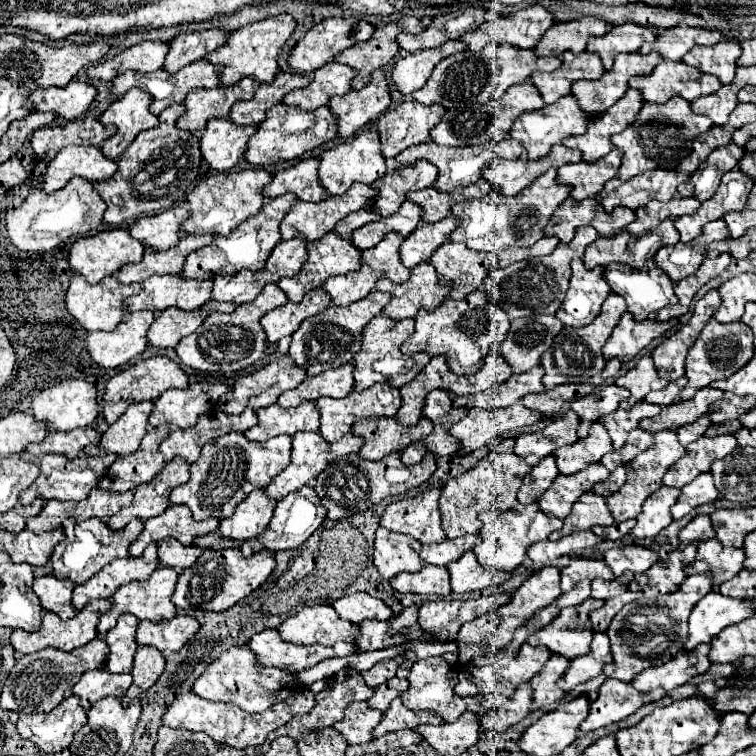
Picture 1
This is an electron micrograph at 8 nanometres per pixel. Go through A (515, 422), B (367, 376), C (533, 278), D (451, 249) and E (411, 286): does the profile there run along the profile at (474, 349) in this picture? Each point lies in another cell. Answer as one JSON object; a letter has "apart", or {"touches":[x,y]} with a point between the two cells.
{"A":"apart","B":{"touches":[407,338]},"C":{"touches":[494,303]},"D":{"touches":[464,297]},"E":{"touches":[429,310]}}

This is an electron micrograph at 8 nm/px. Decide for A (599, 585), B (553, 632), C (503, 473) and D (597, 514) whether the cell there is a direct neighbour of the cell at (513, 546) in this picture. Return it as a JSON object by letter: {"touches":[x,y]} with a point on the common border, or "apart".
{"A":"apart","B":"apart","C":{"touches":[491,510]},"D":{"touches":[556,529]}}

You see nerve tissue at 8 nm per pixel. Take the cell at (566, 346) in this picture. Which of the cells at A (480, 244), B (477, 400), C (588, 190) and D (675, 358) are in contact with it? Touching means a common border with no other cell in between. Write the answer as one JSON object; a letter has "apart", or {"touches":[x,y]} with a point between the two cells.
{"A":"apart","B":{"touches":[542,376]},"C":"apart","D":"apart"}

